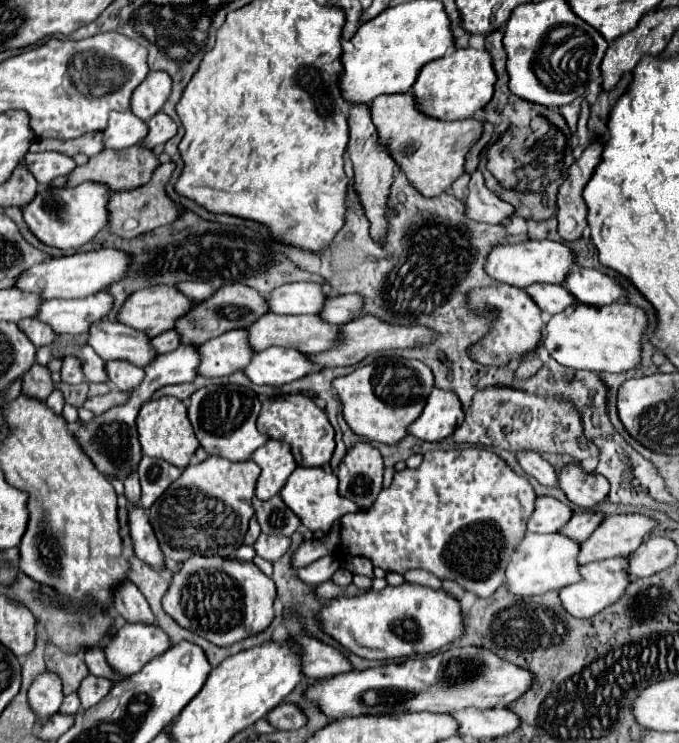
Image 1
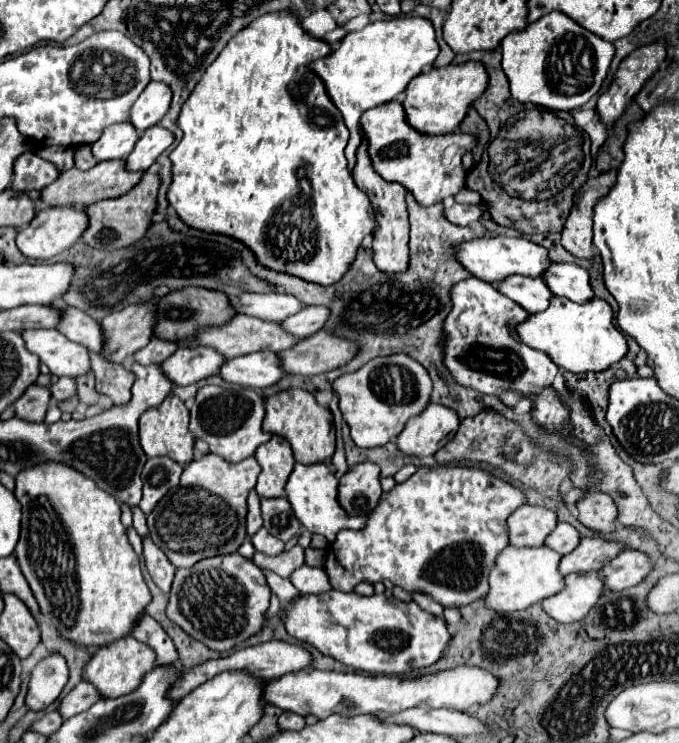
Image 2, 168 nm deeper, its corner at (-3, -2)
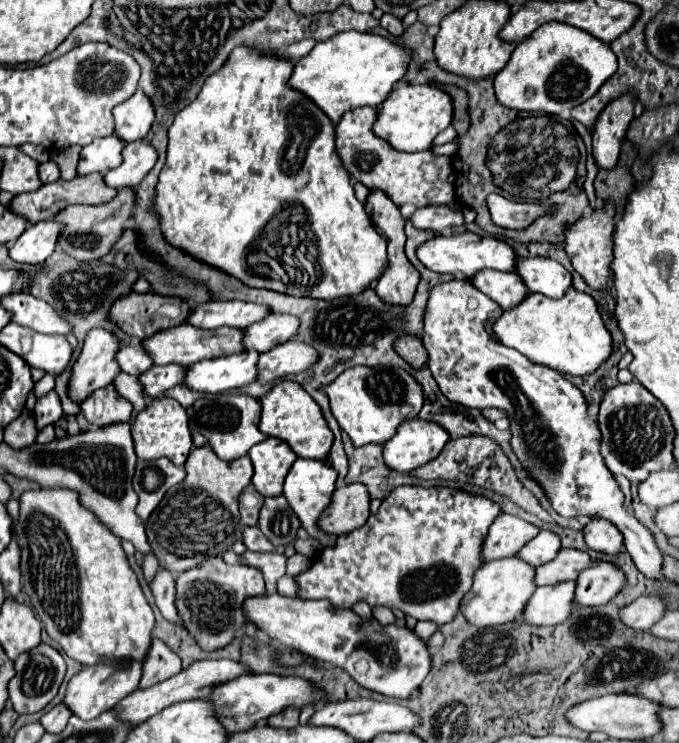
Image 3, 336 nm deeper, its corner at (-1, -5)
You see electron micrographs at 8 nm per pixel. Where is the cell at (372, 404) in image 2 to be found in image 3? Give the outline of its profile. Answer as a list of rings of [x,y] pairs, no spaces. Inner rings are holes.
[[[348,368],[338,376],[332,384],[326,386],[326,394],[330,398],[330,408],[334,418],[338,420],[340,428],[350,436],[354,446],[362,444],[386,444],[396,434],[396,428],[406,418],[416,418],[422,404],[424,404],[424,392],[422,386],[416,382],[414,376],[410,376],[402,368]],[[402,406],[410,406],[412,410],[408,414],[402,412]]]

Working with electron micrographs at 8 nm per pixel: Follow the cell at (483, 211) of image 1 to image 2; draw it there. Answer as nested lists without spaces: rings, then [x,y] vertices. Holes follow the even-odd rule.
[[[454,203],[452,207],[444,209],[444,217],[460,227],[466,227],[472,221],[478,221],[482,217],[482,209],[480,205],[458,205]]]

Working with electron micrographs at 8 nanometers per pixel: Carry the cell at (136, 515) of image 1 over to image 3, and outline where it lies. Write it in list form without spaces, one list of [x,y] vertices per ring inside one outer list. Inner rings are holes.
[[[158,568],[156,576],[150,582],[150,590],[154,594],[156,606],[160,608],[162,616],[166,620],[170,620],[170,622],[178,622],[180,624],[178,612],[176,612],[176,606],[174,606],[174,576],[168,570]]]

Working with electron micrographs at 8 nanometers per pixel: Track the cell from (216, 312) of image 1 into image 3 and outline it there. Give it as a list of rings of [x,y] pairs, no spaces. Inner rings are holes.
[[[130,292],[128,296],[120,298],[112,310],[110,310],[110,318],[128,334],[134,336],[138,340],[146,340],[150,336],[154,336],[156,332],[162,330],[170,330],[176,328],[178,324],[186,322],[186,316],[190,316],[192,308],[188,306],[188,302],[184,298],[174,298],[174,296],[160,296],[154,292],[148,294],[138,294],[138,292]]]

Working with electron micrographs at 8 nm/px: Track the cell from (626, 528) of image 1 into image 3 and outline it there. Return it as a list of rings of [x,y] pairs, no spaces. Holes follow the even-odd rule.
[[[562,548],[554,560],[536,568],[536,584],[544,586],[544,584],[558,584],[564,580],[576,580],[578,574],[590,568],[592,564],[594,560],[584,550]]]

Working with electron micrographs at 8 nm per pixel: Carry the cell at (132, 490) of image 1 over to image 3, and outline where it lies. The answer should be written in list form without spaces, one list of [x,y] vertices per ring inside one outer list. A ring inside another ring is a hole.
[[[149,554],[146,556],[143,556],[143,573],[145,580],[148,584],[152,581],[152,578],[157,572],[157,569],[159,567],[159,563],[157,558],[153,554]]]

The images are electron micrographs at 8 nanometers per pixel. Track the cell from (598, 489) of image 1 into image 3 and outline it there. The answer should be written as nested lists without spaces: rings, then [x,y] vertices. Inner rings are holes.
[[[596,516],[588,518],[588,524],[584,526],[584,540],[592,550],[604,552],[604,554],[618,554],[622,546],[622,534],[614,524],[608,520],[598,520]]]

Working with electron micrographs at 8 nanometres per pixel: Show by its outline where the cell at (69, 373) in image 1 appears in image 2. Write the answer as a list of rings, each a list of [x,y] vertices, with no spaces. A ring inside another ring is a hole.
[[[60,377],[58,383],[54,383],[50,387],[50,393],[52,393],[54,401],[66,401],[76,395],[76,383],[72,377]]]

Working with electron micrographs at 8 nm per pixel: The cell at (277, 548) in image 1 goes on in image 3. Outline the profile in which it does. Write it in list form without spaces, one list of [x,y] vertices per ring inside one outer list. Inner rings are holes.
[[[252,526],[252,528],[244,528],[244,544],[248,550],[252,552],[274,552],[276,548],[270,544],[270,540],[266,540],[266,536],[260,532],[260,528]]]

